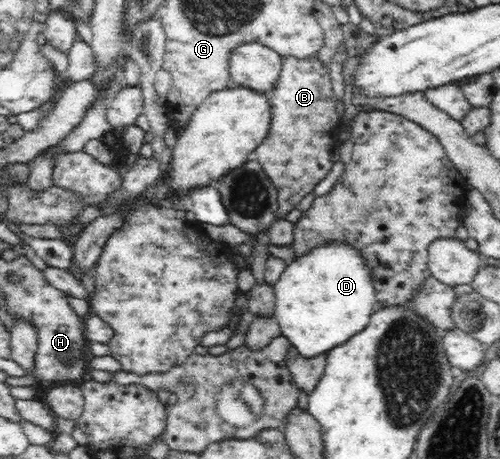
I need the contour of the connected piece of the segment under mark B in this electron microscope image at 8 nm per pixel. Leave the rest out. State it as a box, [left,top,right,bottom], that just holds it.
[252,55,341,221]

